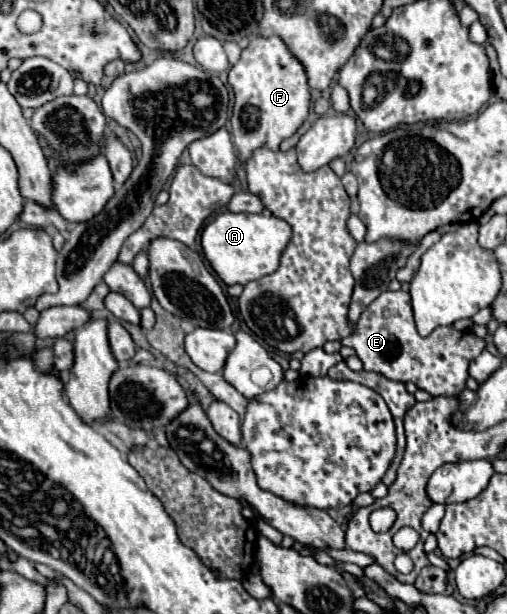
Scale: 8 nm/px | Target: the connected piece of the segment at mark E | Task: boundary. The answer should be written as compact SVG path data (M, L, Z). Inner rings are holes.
M404 290L382 292L358 320L358 328L352 336L342 340L344 346L352 346L366 370L378 372L390 380L414 382L420 390L432 396L456 396L466 386L468 364L472 356L484 350L484 340L472 332L458 332L452 326L440 326L428 336L420 336L412 318L410 294Z

